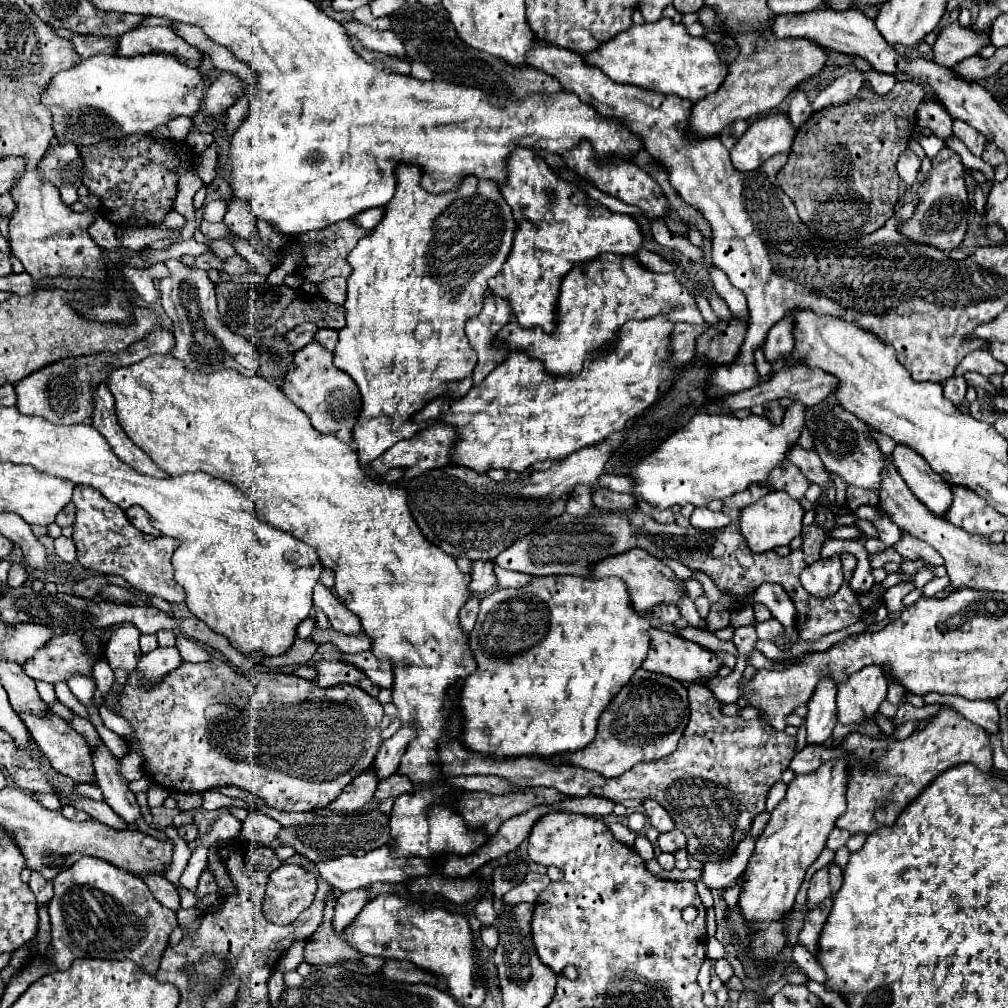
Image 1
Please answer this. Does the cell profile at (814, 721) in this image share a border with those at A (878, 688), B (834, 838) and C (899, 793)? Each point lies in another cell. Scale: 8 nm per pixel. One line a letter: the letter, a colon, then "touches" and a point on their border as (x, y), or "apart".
A: touches (836, 704)
B: apart
C: touches (817, 744)

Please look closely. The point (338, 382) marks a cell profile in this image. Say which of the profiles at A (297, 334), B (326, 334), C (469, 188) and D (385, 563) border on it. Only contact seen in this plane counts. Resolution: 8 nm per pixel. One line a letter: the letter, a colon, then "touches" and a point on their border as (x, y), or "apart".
A: touches (303, 347)
B: touches (322, 346)
C: touches (357, 388)
D: touches (309, 419)

